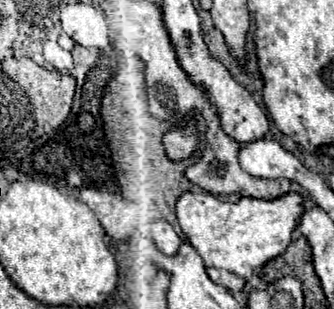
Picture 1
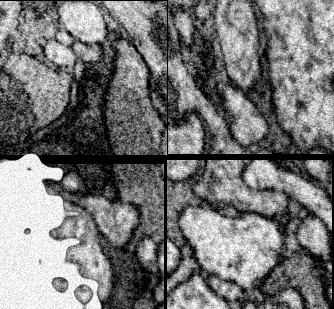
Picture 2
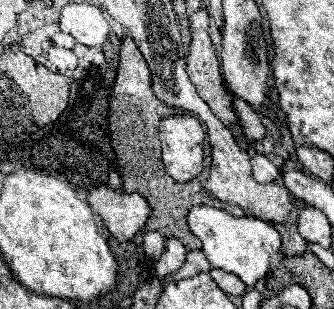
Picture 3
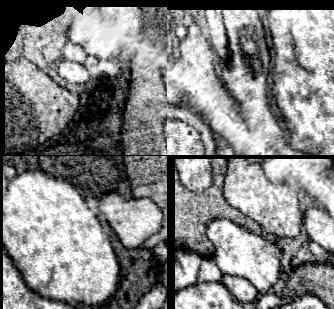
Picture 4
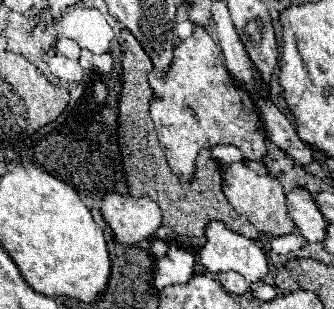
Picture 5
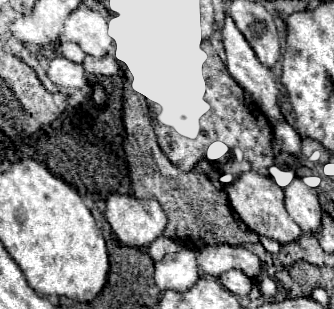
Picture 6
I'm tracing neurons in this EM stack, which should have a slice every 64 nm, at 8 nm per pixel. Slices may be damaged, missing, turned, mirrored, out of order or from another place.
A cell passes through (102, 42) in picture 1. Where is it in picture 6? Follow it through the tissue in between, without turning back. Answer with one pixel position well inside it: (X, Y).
(87, 28)

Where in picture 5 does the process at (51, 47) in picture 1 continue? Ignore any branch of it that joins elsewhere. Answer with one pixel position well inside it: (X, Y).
(65, 69)

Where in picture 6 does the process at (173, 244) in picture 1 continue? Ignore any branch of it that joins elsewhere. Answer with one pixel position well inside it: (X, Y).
(180, 272)

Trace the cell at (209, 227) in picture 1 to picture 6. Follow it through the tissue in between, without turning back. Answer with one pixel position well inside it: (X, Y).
(214, 260)

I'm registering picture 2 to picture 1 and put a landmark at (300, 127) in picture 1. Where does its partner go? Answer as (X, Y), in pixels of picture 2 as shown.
(301, 132)

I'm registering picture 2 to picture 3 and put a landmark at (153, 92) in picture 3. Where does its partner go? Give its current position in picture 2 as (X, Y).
(153, 93)

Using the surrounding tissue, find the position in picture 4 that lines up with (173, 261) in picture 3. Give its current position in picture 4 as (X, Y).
(184, 268)

